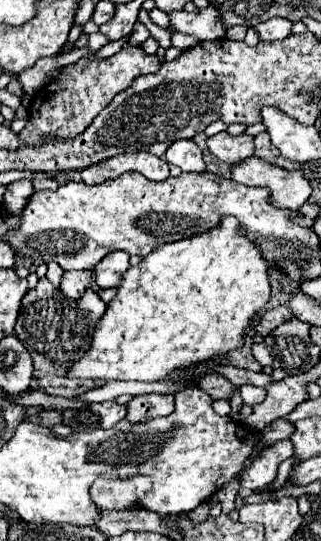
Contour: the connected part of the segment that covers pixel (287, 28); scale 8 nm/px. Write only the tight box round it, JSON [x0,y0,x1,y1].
[254,18,292,42]

